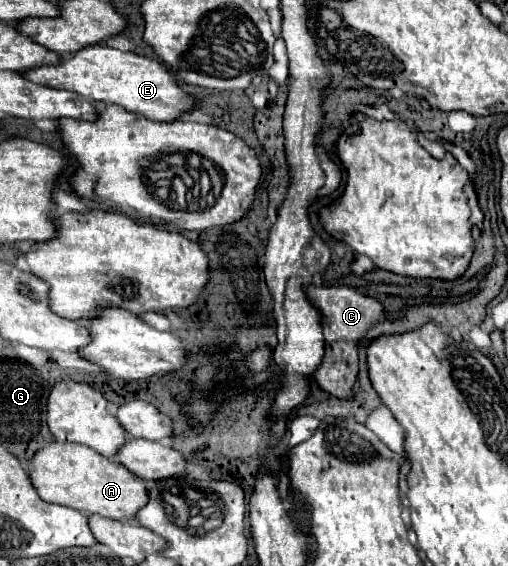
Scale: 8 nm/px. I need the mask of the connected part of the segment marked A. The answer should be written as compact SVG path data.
M49 443L33 457L33 485L43 501L65 505L87 515L101 515L115 521L135 521L135 515L149 501L149 489L143 479L127 467L75 443Z

